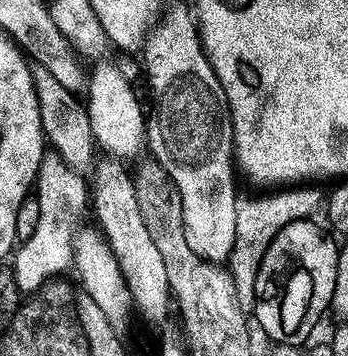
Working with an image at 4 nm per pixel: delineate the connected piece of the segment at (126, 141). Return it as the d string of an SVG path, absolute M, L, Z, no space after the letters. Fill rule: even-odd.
M96 63L95 73L90 73L85 84L85 107L91 119L91 129L98 147L108 152L108 157L119 162L134 161L145 148L145 108L139 105L127 80L111 64Z

